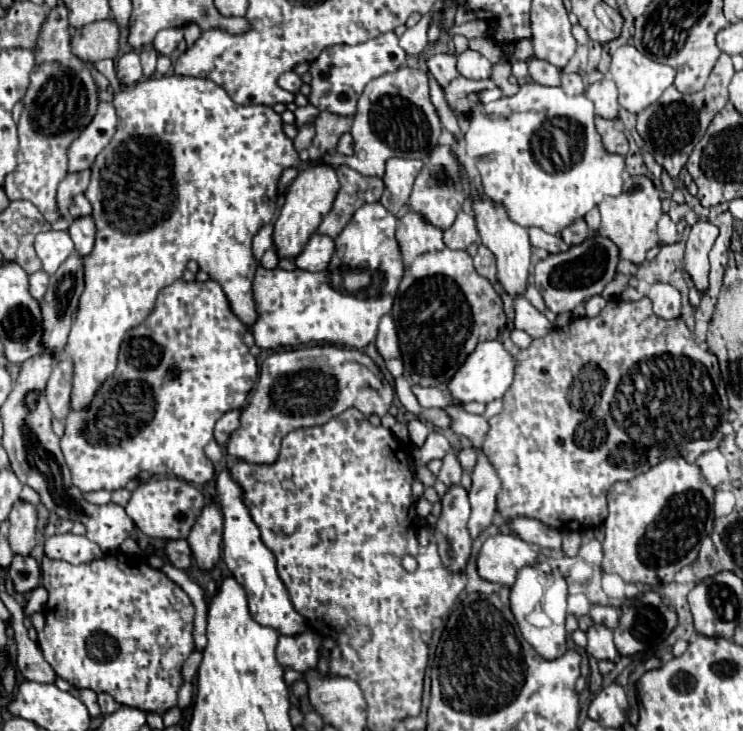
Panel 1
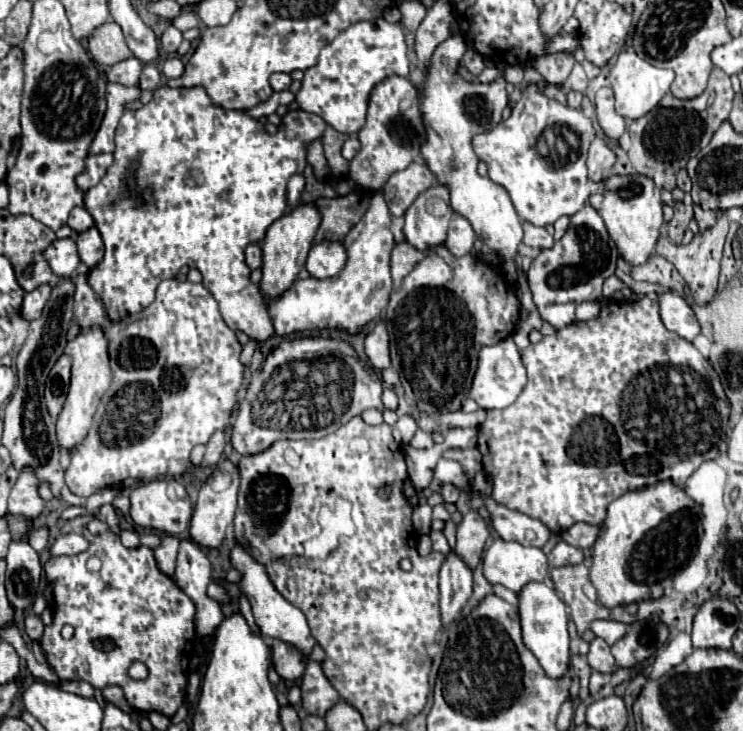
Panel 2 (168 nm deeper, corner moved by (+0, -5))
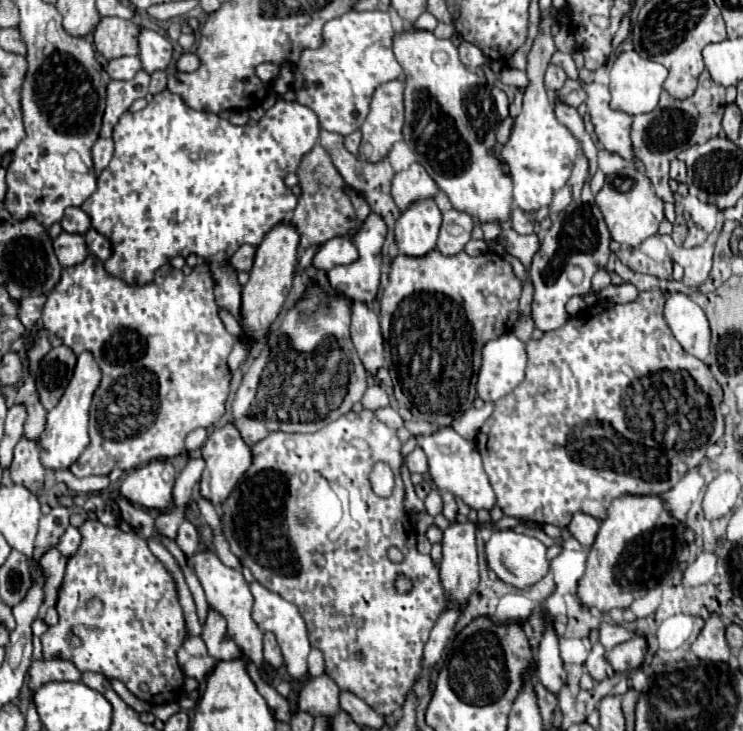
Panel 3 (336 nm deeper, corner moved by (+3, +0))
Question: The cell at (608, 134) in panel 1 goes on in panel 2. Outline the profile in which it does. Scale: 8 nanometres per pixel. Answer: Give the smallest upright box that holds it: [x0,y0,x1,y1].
[587,137,617,179]

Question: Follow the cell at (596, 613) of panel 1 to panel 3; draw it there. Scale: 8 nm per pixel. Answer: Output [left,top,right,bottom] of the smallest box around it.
[600,622,634,652]

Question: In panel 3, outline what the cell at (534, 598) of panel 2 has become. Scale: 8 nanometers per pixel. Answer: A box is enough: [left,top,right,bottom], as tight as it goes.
[536,630,564,694]

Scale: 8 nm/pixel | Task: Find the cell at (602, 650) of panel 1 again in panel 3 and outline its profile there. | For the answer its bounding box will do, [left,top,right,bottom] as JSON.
[586,642,615,682]

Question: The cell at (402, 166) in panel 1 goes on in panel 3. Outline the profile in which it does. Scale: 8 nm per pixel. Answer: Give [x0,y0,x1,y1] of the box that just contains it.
[392,164,440,212]

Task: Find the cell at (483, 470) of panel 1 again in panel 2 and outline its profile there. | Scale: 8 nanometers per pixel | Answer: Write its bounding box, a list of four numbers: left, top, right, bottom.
[455,509,489,567]

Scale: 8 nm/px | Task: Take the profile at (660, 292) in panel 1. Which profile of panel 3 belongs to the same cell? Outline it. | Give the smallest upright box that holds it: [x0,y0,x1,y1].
[664,294,710,360]

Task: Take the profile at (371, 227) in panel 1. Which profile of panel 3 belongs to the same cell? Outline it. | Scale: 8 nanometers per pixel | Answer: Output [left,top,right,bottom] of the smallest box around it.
[328,214,386,304]

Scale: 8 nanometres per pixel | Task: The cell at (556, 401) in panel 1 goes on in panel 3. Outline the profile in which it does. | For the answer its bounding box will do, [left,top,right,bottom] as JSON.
[480,288,724,528]

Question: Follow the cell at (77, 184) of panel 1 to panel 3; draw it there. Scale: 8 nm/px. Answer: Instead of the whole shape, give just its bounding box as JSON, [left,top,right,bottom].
[92,138,114,174]

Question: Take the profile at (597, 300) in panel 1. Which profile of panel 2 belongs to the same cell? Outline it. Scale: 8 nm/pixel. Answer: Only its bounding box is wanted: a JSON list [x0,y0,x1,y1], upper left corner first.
[577,301,599,321]

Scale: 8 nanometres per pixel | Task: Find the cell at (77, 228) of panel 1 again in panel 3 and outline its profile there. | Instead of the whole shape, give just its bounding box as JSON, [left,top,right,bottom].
[86,228,112,260]

